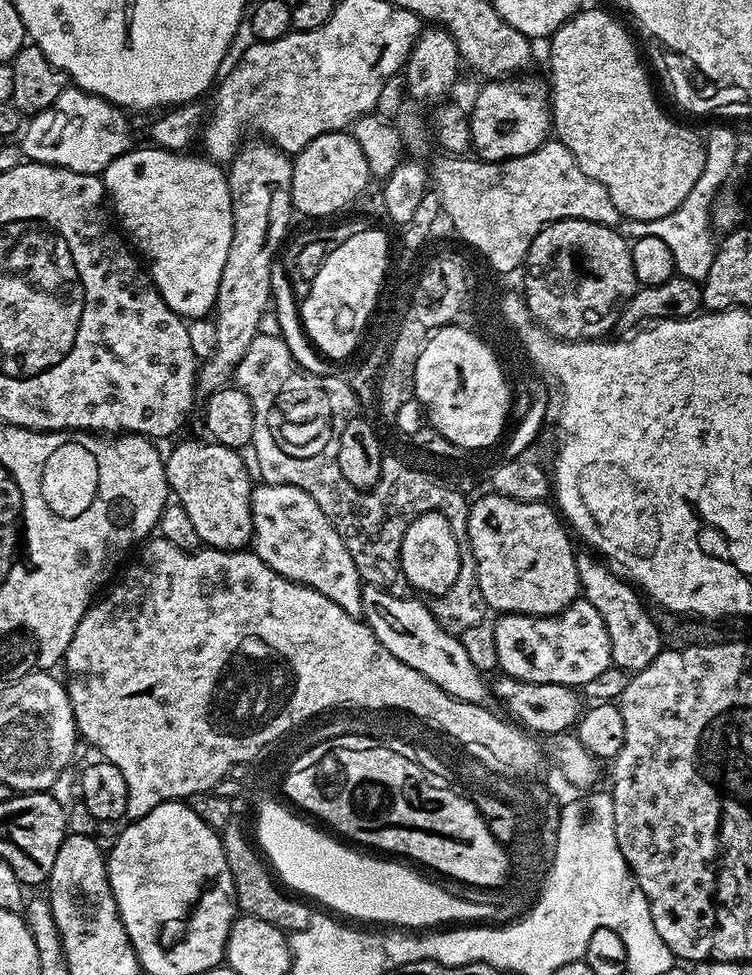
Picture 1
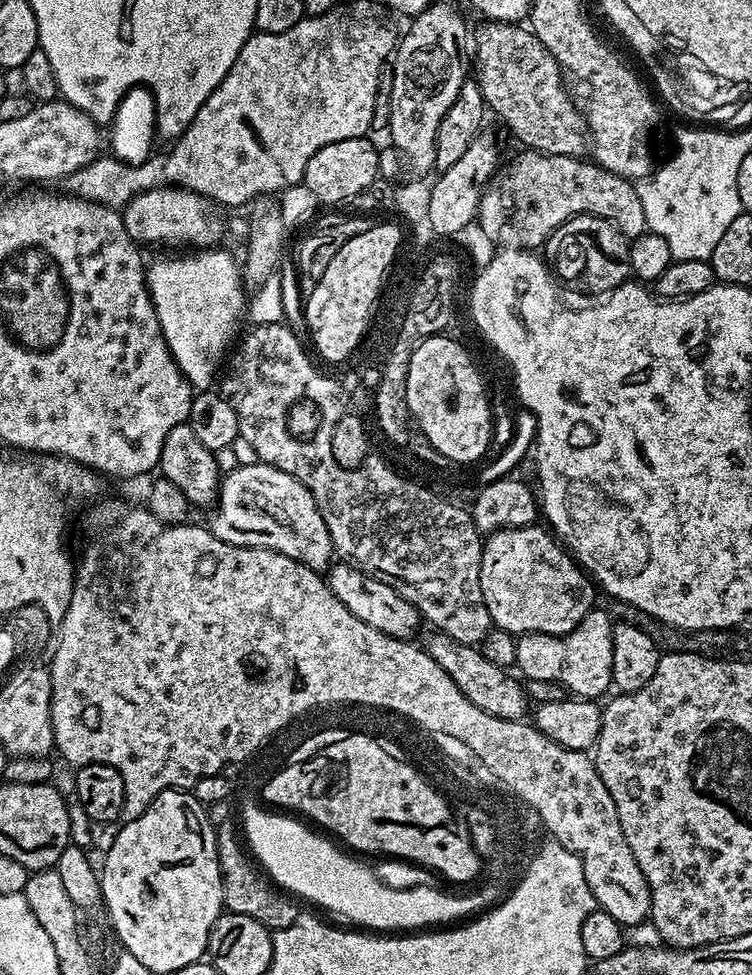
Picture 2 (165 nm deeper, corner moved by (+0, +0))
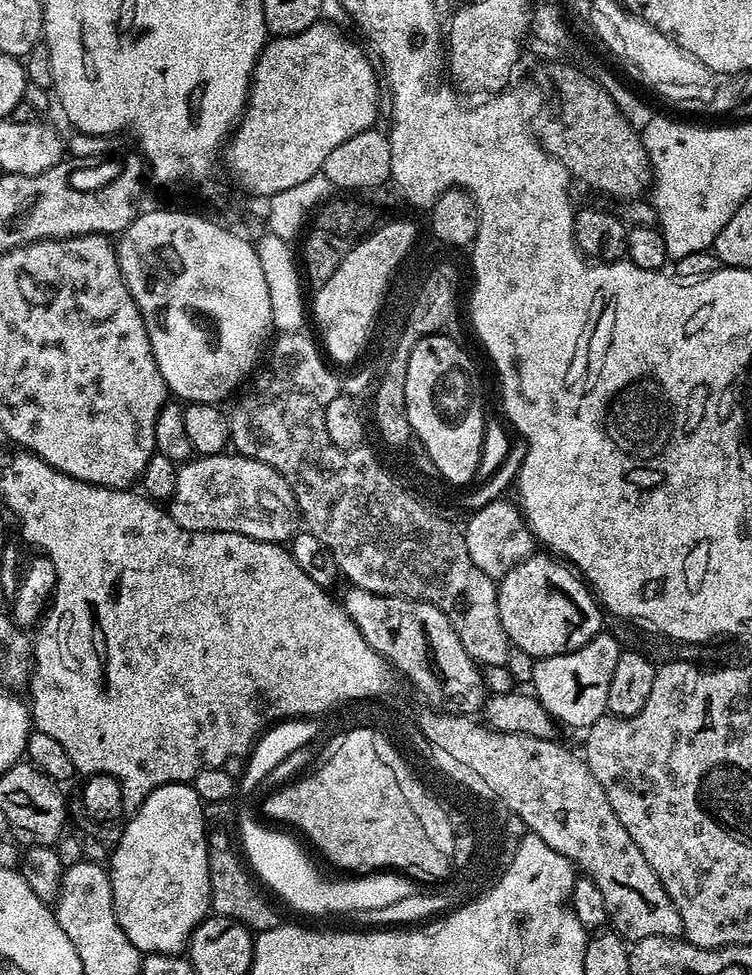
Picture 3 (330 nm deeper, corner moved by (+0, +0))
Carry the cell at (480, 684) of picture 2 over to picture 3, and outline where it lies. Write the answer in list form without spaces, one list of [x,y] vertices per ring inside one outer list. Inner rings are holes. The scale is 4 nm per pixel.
[[[351,586],[345,589],[344,609],[354,626],[358,626],[362,638],[366,638],[399,675],[401,672],[412,683],[413,690],[428,703],[429,709],[449,708],[460,714],[476,714],[483,709],[486,689],[481,665],[466,654],[466,646],[462,646],[458,634],[454,634],[454,626],[450,626],[445,612],[424,600],[383,596]]]

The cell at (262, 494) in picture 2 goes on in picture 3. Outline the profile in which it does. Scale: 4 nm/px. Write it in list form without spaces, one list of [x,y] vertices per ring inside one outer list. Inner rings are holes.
[[[228,455],[183,461],[176,469],[176,485],[166,504],[168,515],[191,532],[237,532],[255,540],[291,541],[302,517],[286,478],[260,460]]]

